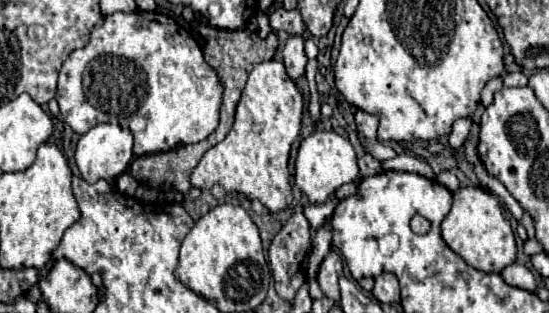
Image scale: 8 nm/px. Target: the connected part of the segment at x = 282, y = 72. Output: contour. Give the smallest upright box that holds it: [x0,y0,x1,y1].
[192,59,302,213]

